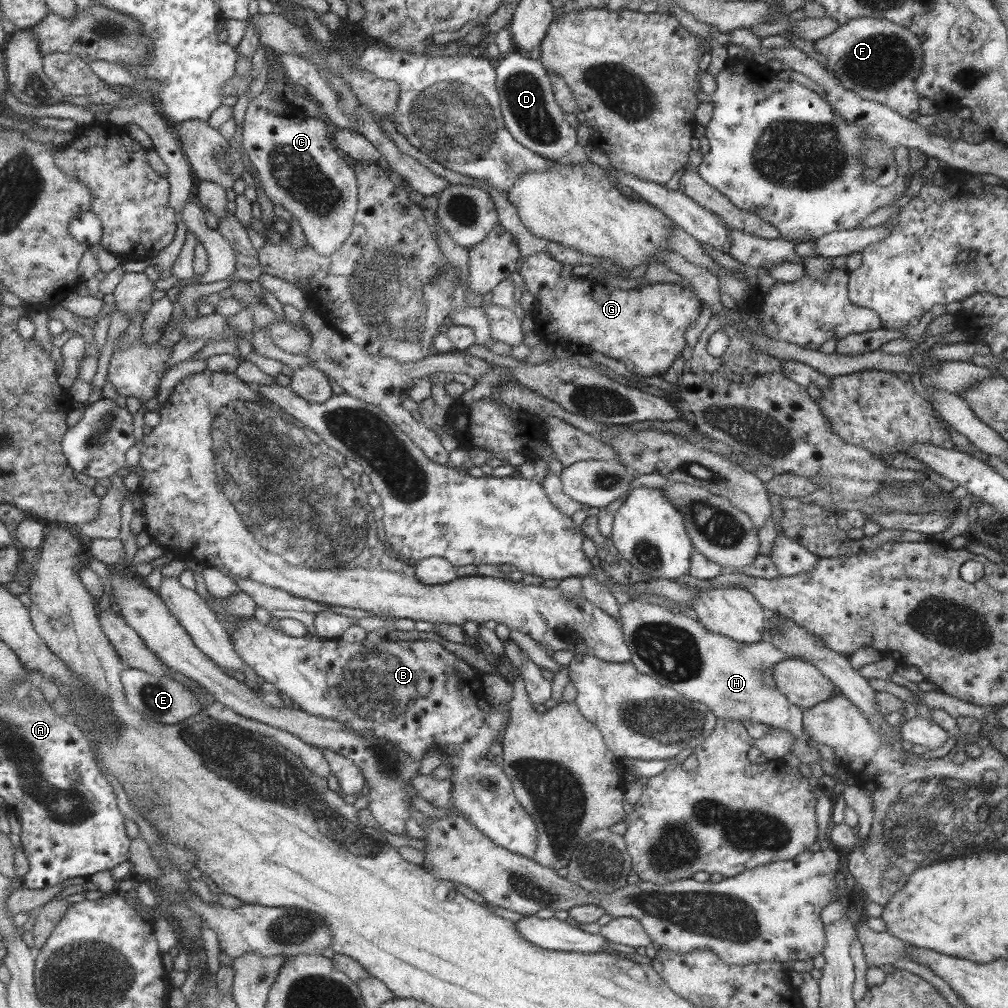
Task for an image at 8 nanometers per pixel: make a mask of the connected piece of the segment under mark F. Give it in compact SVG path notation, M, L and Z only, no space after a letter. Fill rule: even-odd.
M871 17L851 19L831 34L815 39L813 49L825 57L823 68L837 77L845 90L877 101L911 120L917 118L916 80L924 66L924 52L920 39L903 25Z

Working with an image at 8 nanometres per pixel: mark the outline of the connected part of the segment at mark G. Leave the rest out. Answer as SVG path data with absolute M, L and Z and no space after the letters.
M542 251L524 257L518 270L525 290L535 298L530 309L534 325L532 332L540 340L543 338L546 344L570 355L602 354L625 365L630 373L642 377L662 375L681 355L686 345L683 334L699 314L699 302L685 287L675 284L671 286L671 283L649 283L635 289L609 289L598 279L586 279L585 276L572 274L563 278L559 275L561 267L561 263L555 261L550 253Z

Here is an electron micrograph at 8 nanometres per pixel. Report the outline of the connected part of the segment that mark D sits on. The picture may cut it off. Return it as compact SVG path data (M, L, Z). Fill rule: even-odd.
M505 53L498 59L495 71L504 125L513 139L547 160L567 158L569 148L577 142L576 130L568 125L561 107L555 102L551 80L539 60L520 53Z

